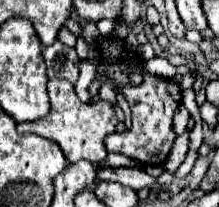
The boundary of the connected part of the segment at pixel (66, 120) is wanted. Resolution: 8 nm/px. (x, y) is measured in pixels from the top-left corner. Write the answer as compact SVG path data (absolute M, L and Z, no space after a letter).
M48 80L48 94L50 94L50 112L42 120L36 122L22 122L16 126L18 132L32 132L42 138L54 140L60 144L64 156L68 162L78 162L78 160L88 160L88 162L104 162L106 160L106 148L104 148L104 138L116 130L118 118L114 108L104 102L80 102L80 98L74 92L74 84L68 84L68 80Z

